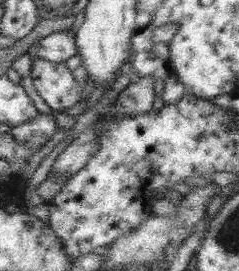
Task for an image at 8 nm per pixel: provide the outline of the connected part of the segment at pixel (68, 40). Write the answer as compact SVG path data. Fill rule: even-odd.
M56 31L56 34L49 34L40 39L40 42L33 43L28 48L28 55L31 58L42 57L52 62L63 62L70 60L72 56L79 54L76 44L76 32Z

